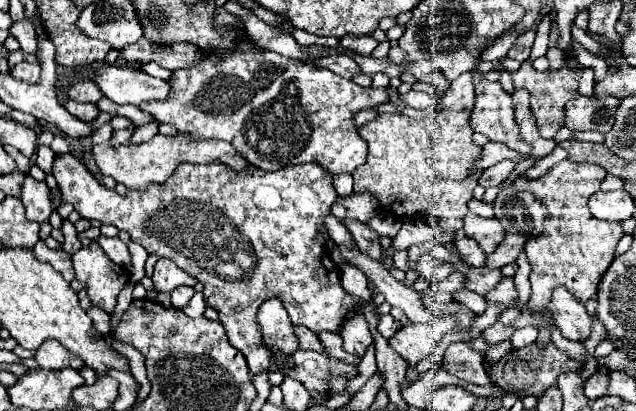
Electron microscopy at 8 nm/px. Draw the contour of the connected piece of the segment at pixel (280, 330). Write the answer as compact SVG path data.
M277 298L267 300L259 308L259 326L263 332L263 344L269 348L279 348L283 354L291 354L297 350L297 336L293 334L291 320L287 310Z

